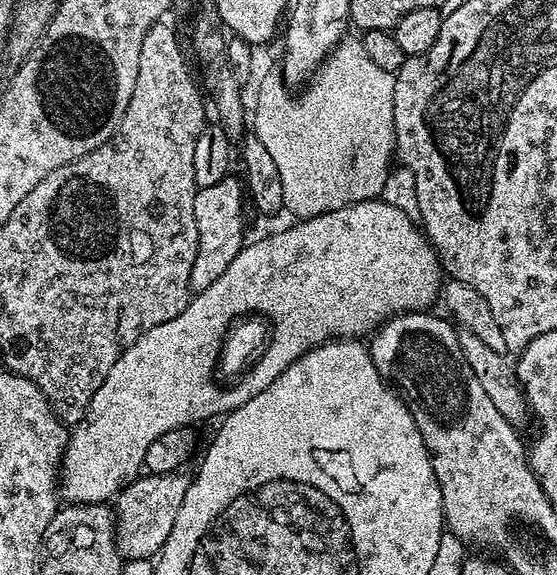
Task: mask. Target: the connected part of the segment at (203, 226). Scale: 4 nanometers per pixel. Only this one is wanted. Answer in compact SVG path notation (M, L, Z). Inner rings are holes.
M228 175L221 179L221 183L213 183L213 187L205 187L195 194L193 215L197 219L197 235L199 236L199 250L197 259L193 263L193 271L189 275L192 294L205 291L205 287L221 276L237 259L243 250L243 199L245 203L245 189L235 175Z

